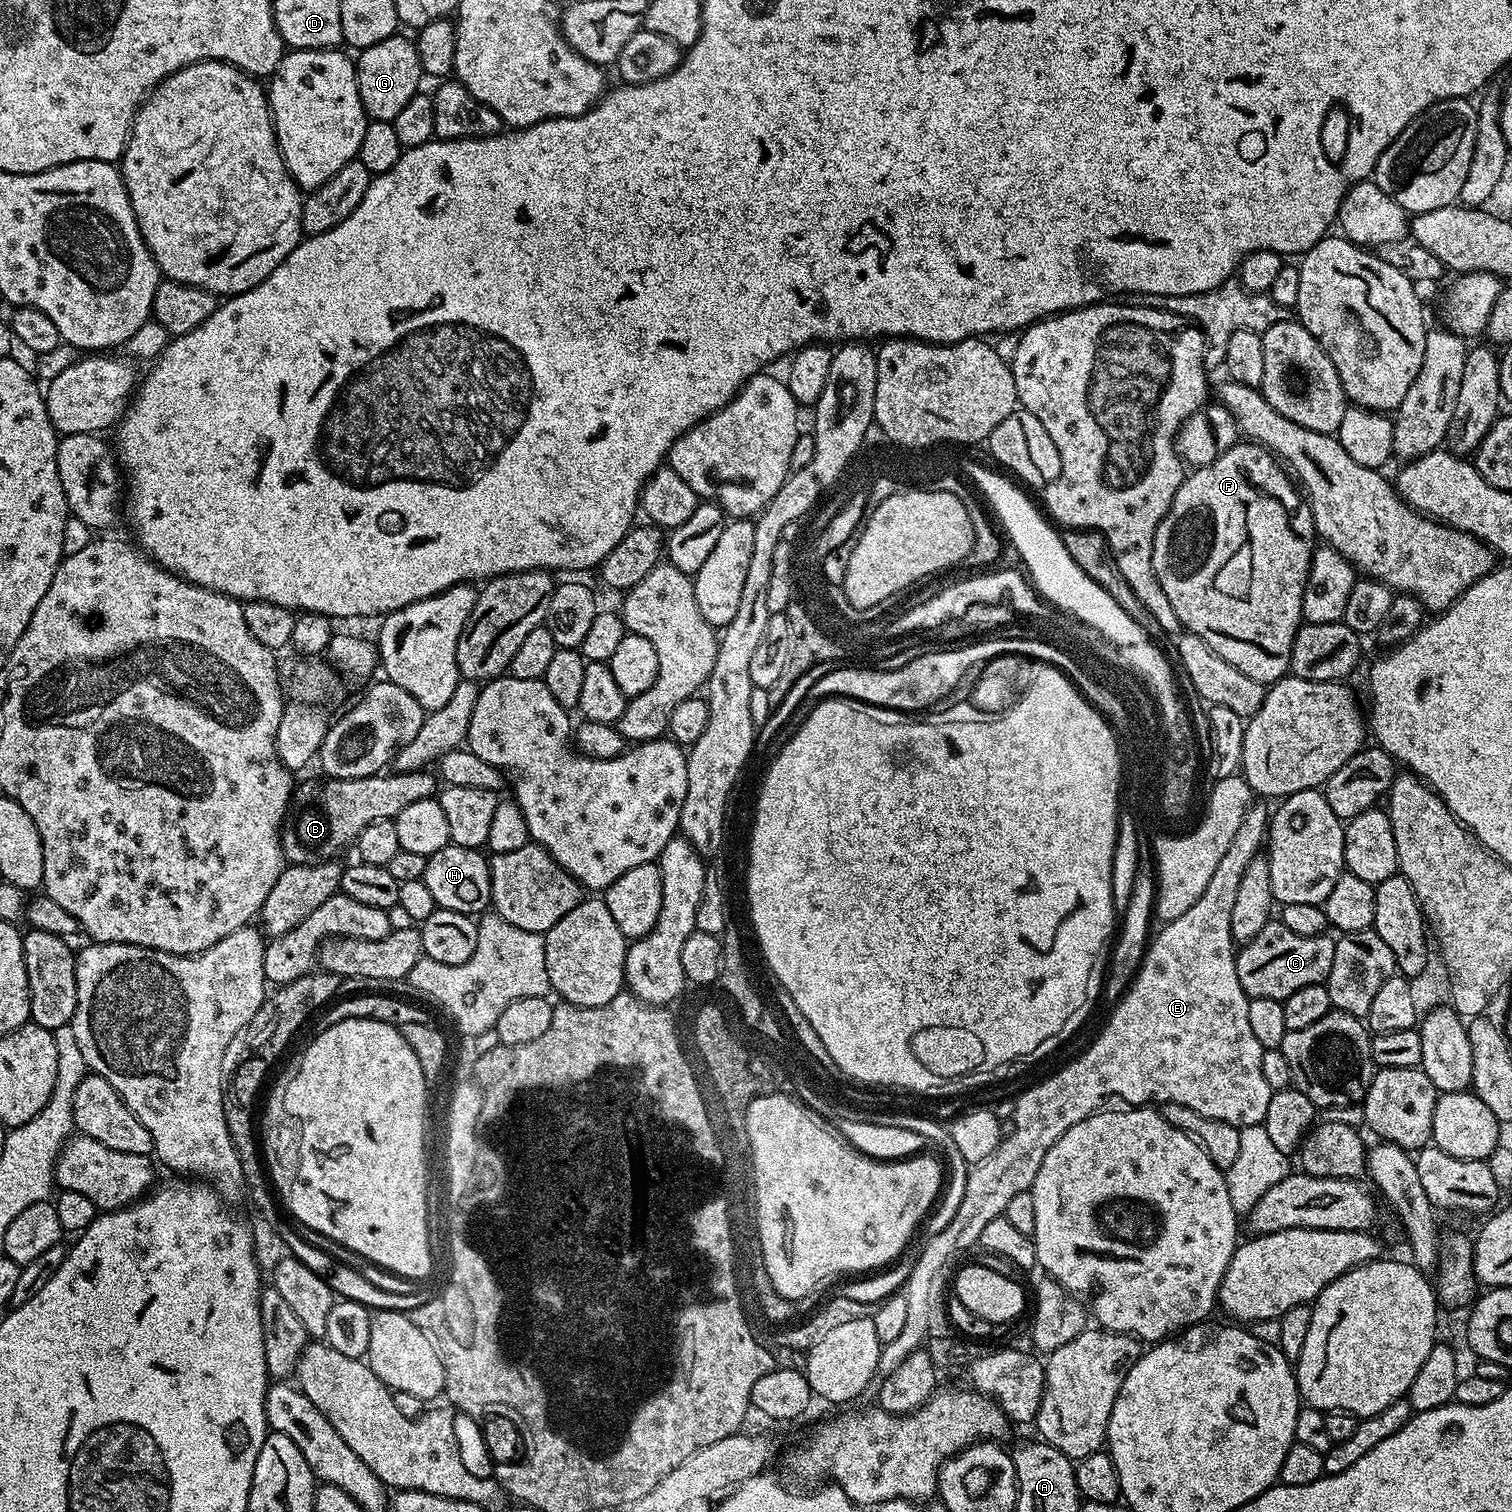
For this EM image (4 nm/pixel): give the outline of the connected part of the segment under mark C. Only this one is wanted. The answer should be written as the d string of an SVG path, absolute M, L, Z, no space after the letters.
M1279 922L1262 926L1256 937L1236 953L1238 982L1242 982L1242 990L1250 998L1270 998L1282 1002L1290 998L1294 990L1302 990L1302 986L1324 984L1330 974L1330 966L1334 966L1336 940L1330 937L1325 934L1302 938L1302 934L1286 930L1286 926Z

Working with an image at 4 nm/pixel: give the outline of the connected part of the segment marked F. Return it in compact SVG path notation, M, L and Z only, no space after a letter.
M1237 442L1230 450L1222 452L1214 462L1189 471L1185 475L1178 494L1174 494L1174 502L1170 506L1170 510L1156 528L1152 565L1154 574L1158 578L1158 586L1162 586L1170 606L1174 606L1174 614L1178 614L1181 629L1202 638L1202 642L1206 642L1206 646L1210 646L1210 650L1214 650L1214 654L1218 654L1218 658L1226 658L1226 662L1230 662L1230 666L1234 666L1234 670L1242 670L1242 674L1246 674L1246 678L1254 678L1254 682L1262 682L1265 686L1271 686L1277 680L1283 680L1290 672L1290 650L1294 646L1294 634L1302 623L1304 587L1312 565L1312 554L1317 547L1318 537L1312 511L1309 510L1307 503L1302 502L1301 493L1298 491L1293 477L1285 471L1280 461L1263 444Z

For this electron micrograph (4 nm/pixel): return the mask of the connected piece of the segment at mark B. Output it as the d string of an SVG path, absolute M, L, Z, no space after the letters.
M389 771L387 774L334 780L319 778L295 785L288 814L280 830L280 848L285 861L293 864L321 864L336 860L344 847L355 845L358 834L370 822L395 820L406 806L435 797L438 780L431 771Z

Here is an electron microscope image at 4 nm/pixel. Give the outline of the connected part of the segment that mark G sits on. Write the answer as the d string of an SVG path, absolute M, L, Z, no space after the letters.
M397 34L378 42L374 46L363 49L355 57L356 77L358 78L358 94L362 98L362 106L369 117L374 120L392 121L406 107L406 102L414 98L420 91L420 59L415 43L403 34Z

